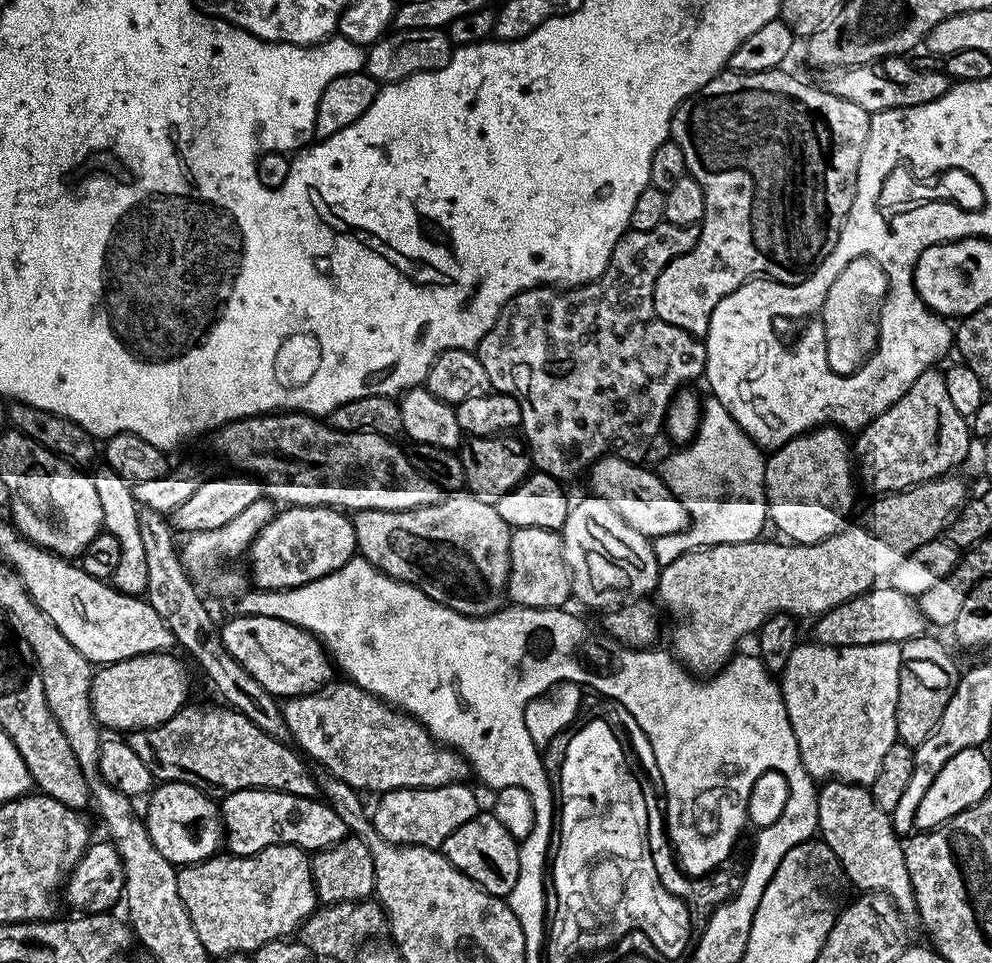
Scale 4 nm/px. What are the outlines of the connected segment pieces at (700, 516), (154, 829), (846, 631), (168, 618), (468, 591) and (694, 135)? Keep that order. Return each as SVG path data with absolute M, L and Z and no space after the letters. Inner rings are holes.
M715 398L703 401L700 414L700 427L695 436L681 452L676 452L665 462L662 475L665 484L671 488L676 497L686 505L691 519L697 520L696 528L700 536L693 530L685 530L669 536L657 536L652 540L652 549L656 560L661 566L674 562L684 552L695 549L697 545L711 545L720 541L725 544L737 544L759 537L764 528L764 523L769 523L768 497L764 487L764 466L766 463L765 453L752 441L749 436L734 422L730 410L722 406Z
M165 780L151 789L147 800L149 838L162 858L168 859L172 865L199 864L201 860L211 860L221 851L222 817L217 801L212 801L215 799L209 793L186 782Z
M877 586L861 596L842 602L826 614L815 617L811 639L822 646L870 646L871 644L903 645L910 638L925 635L928 619L922 614L913 597L902 594L890 586Z
M149 507L137 509L139 534L146 553L148 604L154 607L155 613L166 622L173 641L179 644L194 658L204 670L217 692L225 699L229 707L250 718L254 726L261 728L276 740L289 739L288 727L277 697L271 696L266 686L256 682L249 672L226 651L216 633L216 622L213 622L203 600L200 598L195 581L184 567L177 545L171 521L165 513Z
M465 490L445 495L437 504L414 510L362 510L352 516L356 551L380 572L412 584L422 594L463 616L489 616L506 604L510 574L512 529L498 514L495 503L480 500Z
M725 70L715 76L702 90L698 90L693 96L687 98L676 107L676 113L672 115L670 138L682 149L682 155L686 158L688 175L702 186L706 194L706 214L700 221L700 237L696 245L686 254L674 258L658 274L654 286L654 310L662 322L670 326L678 326L678 330L686 330L686 334L703 338L708 335L710 326L710 314L714 314L714 306L726 298L726 294L734 294L734 290L741 288L747 280L753 278L767 278L777 280L779 284L800 284L816 269L834 250L834 242L838 242L838 234L850 214L850 206L854 202L856 193L856 179L858 178L858 162L862 162L862 150L866 150L866 138L870 130L872 117L869 112L862 110L854 102L846 98L838 98L829 92L827 87L815 88L796 76L791 76L785 70L773 70L771 72L734 72Z

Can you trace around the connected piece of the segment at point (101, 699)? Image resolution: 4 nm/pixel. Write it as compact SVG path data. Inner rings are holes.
M171 651L147 652L141 656L126 658L95 669L90 698L95 721L101 729L117 728L120 731L117 733L131 734L138 728L157 728L170 718L174 718L174 714L185 707L187 700L184 699L188 696L188 668L178 657L172 655Z

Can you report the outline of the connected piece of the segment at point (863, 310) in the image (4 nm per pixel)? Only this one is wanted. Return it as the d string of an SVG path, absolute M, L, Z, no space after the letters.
M868 256L854 259L838 274L818 315L824 332L826 358L832 373L852 376L876 351L878 328L874 319L874 306L882 302L887 292L888 276L876 260Z

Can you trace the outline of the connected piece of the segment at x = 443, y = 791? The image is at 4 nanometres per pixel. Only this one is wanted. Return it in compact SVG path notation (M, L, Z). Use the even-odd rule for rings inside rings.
M467 783L447 784L437 788L399 788L385 792L376 804L376 813L371 813L372 825L382 839L391 844L417 844L423 848L439 849L462 822L470 822L478 811L476 796Z

